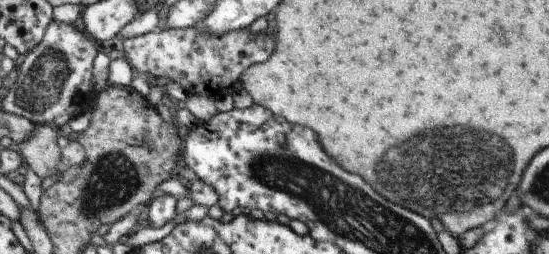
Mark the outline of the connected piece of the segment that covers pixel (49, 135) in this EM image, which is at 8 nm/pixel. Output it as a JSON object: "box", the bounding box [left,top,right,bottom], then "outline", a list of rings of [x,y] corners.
{"box":[18,124,62,179],"outline":[[[36,124],[31,139],[18,144],[18,151],[41,179],[51,175],[62,175],[55,171],[62,162],[62,148],[59,147],[57,139],[59,133],[53,124]]]}

